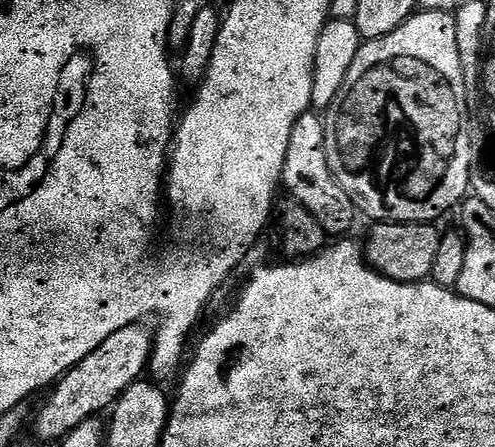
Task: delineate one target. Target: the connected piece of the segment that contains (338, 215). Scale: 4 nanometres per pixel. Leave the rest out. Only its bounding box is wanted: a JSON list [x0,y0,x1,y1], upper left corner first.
[283,112,357,236]

